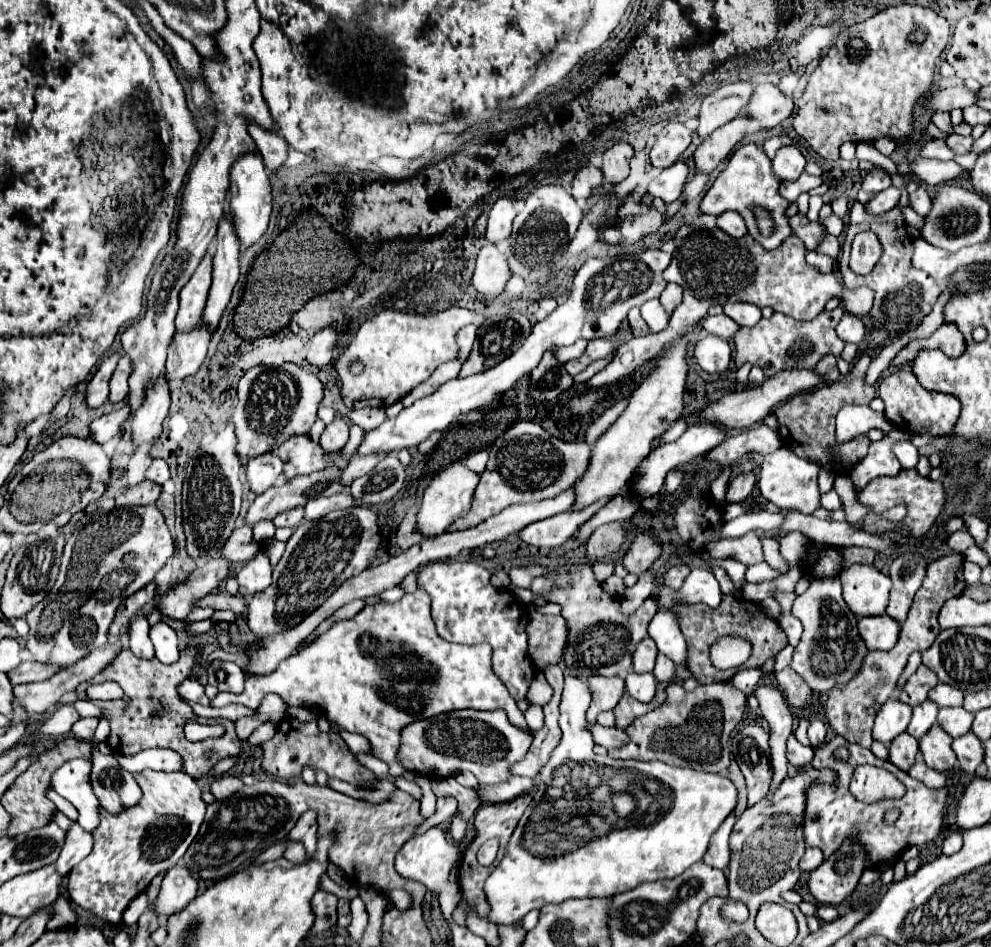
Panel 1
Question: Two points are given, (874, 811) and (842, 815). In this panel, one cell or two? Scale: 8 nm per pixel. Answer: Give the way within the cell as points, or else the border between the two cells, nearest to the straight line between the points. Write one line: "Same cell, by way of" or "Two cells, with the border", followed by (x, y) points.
Same cell, by way of (848, 818)

